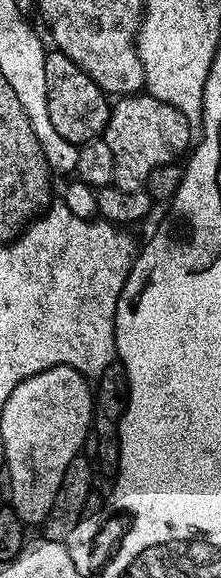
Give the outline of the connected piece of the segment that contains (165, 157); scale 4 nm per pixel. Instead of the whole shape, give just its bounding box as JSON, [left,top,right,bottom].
[104,95,192,191]

